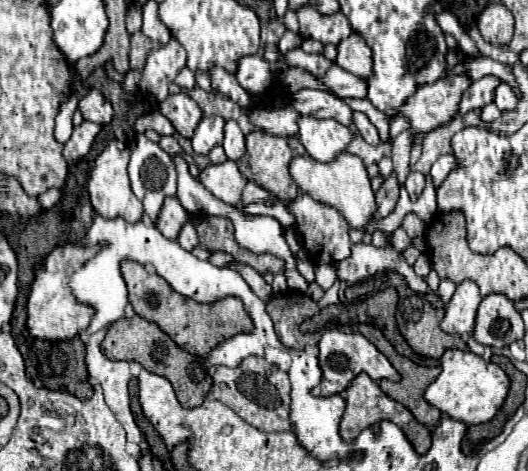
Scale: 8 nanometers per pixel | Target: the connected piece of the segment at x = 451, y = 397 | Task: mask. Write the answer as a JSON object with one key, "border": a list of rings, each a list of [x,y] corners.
{"border":[[[446,350],[440,364],[442,364],[440,376],[426,388],[424,394],[426,402],[436,406],[450,418],[462,420],[466,424],[490,422],[508,394],[510,380],[506,372],[498,364],[486,362],[484,358],[476,356],[470,350]]]}

